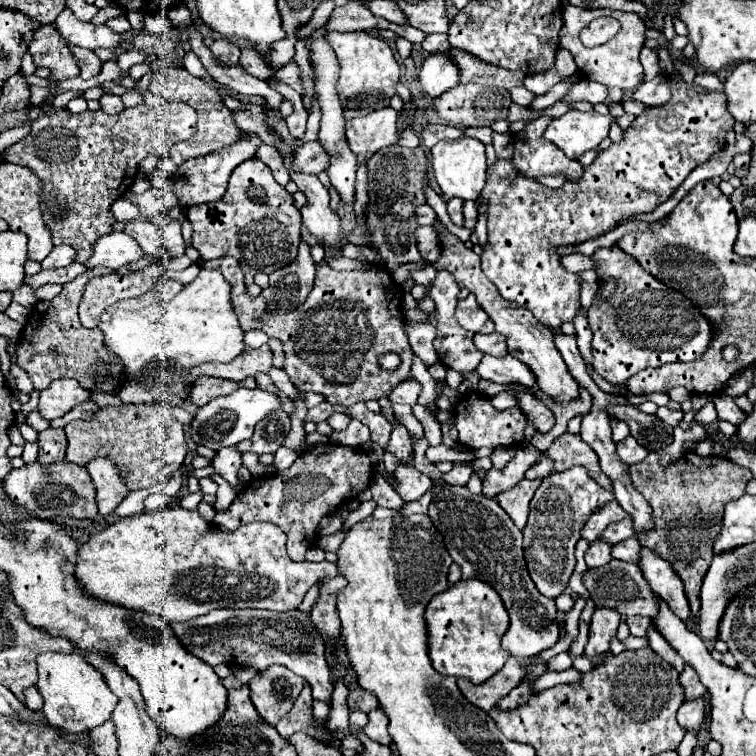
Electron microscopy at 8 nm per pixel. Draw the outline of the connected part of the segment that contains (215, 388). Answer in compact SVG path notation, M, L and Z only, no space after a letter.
M200 376L194 384L192 384L192 392L190 392L190 400L200 408L204 404L208 404L210 400L218 398L218 396L226 396L238 388L254 388L256 382L254 378L244 378L240 382L234 380L226 380L226 378L208 378L208 376Z

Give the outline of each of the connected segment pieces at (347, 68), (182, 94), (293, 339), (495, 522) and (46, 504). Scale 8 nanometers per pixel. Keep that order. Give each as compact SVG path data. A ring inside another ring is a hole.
M328 32L328 42L334 48L340 62L338 96L346 120L386 108L390 104L390 98L396 94L396 84L400 80L400 64L396 62L388 42L368 32L346 32L346 34Z
M166 66L162 72L158 72L154 76L154 80L150 84L150 90L156 96L162 96L166 100L184 102L184 104L192 106L196 110L196 114L198 114L198 126L196 126L198 130L196 130L196 134L190 140L176 142L170 148L170 160L176 166L184 164L186 160L218 152L218 150L222 150L226 146L232 146L234 142L238 142L242 138L242 130L236 126L234 114L232 114L232 110L226 108L226 104L222 102L220 94L216 90L212 90L206 82L198 82L198 76L192 76L186 68L182 68L182 66Z
M216 258L202 262L202 268L220 270L226 278L226 282L232 286L232 306L236 310L236 316L240 320L242 330L264 330L270 338L278 338L284 346L286 354L286 374L296 384L300 392L318 392L322 394L330 404L340 406L352 406L356 402L368 402L368 400L380 400L392 392L396 384L410 378L410 366L412 366L412 348L408 344L408 336L404 332L404 318L398 310L398 284L392 280L390 272L384 266L368 264L364 270L356 272L336 272L328 264L316 266L316 282L314 290L308 294L308 300L292 310L284 318L272 318L266 314L264 298L252 298L246 292L244 274L240 270L240 264L236 258ZM374 352L396 352L400 356L400 366L396 370L384 370L378 364L374 364Z
M436 484L432 488L432 502L428 516L444 536L444 544L452 560L460 566L462 578L478 578L500 594L508 614L510 628L502 636L502 648L514 658L530 658L558 642L558 610L552 598L542 596L530 574L522 550L522 532L508 520L508 514L494 498L472 494L464 486Z
M38 462L24 464L20 470L12 470L4 482L4 494L12 500L12 504L26 508L30 516L36 518L56 518L56 516L70 516L78 520L96 518L98 506L96 506L96 490L92 484L90 474L84 466L72 464L72 462L58 462L52 466L42 466Z

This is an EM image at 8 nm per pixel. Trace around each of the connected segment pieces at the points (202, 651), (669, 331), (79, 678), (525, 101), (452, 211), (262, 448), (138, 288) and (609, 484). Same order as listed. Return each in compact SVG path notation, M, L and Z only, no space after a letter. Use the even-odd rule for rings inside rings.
M216 610L188 622L172 624L174 636L180 640L184 650L198 656L210 666L252 666L266 670L272 664L282 664L294 674L308 680L312 686L314 700L332 700L330 668L324 660L324 638L312 624L310 614L302 610L272 612L272 610Z
M616 244L596 250L592 258L598 264L598 274L612 274L618 280L616 294L608 300L596 298L588 310L588 324L594 332L592 366L602 378L612 384L624 384L644 368L668 362L692 362L704 354L710 344L712 326L688 298L652 278Z
M48 652L40 654L36 662L38 662L36 688L44 698L42 712L46 714L52 726L60 726L70 732L82 732L82 730L92 730L110 720L118 700L108 688L104 676L86 660L82 652L72 652L72 654Z
M524 86L510 90L510 96L512 96L512 102L516 102L516 104L520 104L520 106L530 106L530 102L532 102L532 98L534 98L534 94L528 92Z
M456 198L448 200L448 214L450 214L450 218L452 218L452 222L454 222L456 226L462 226L462 224L464 224L464 216L462 216L462 200L456 200Z
M278 412L278 422L264 420L260 424L256 424L254 436L238 442L234 448L242 454L244 452L252 452L258 456L274 454L282 446L288 430L290 430L290 416L286 412Z
M152 264L144 272L132 274L110 274L92 278L84 290L80 302L80 322L86 328L96 328L100 314L118 300L136 298L140 294L154 288L154 284L163 275L164 269L160 265Z
M562 434L558 436L552 446L547 450L547 455L554 462L552 474L568 470L576 464L584 466L588 470L588 474L608 492L614 490L614 482L602 472L600 464L598 464L598 456L596 452L580 438L580 434Z

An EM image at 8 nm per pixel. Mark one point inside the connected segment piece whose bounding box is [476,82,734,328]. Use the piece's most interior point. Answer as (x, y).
(527, 222)

